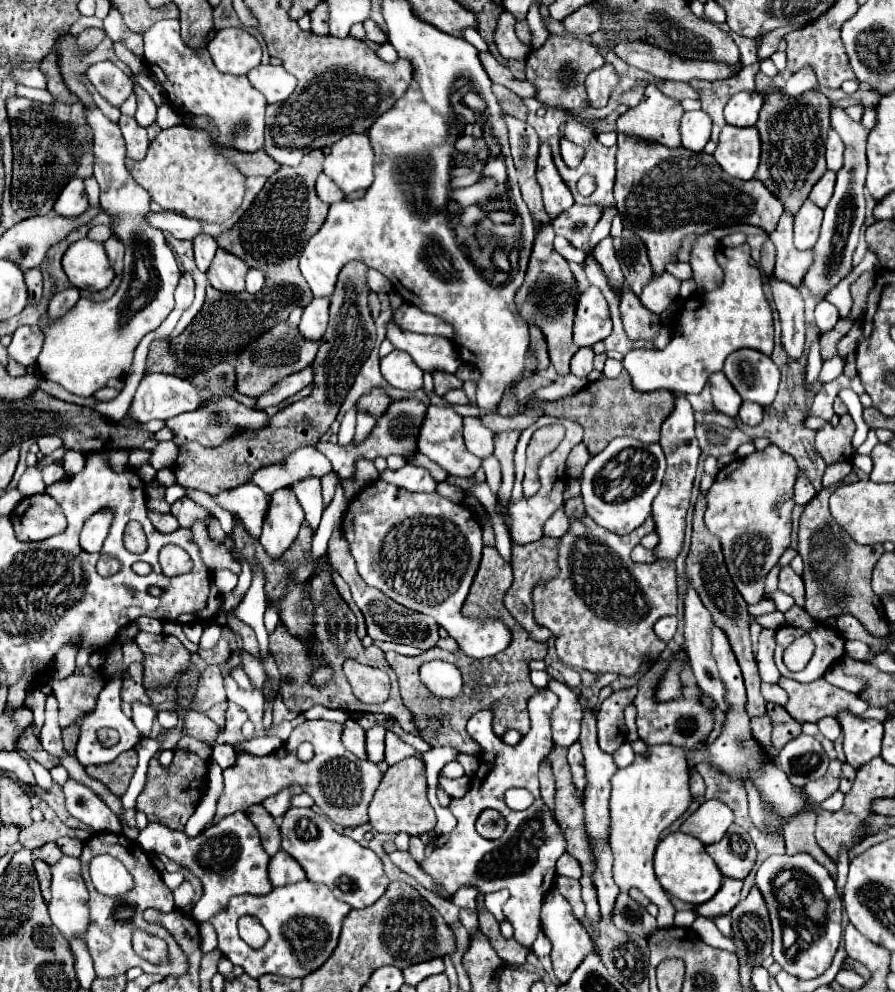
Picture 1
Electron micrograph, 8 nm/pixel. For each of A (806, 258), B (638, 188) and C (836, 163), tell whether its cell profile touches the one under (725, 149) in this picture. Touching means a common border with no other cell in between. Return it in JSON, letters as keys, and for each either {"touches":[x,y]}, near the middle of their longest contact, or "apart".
{"A":"apart","B":{"touches":[727,172]},"C":"apart"}

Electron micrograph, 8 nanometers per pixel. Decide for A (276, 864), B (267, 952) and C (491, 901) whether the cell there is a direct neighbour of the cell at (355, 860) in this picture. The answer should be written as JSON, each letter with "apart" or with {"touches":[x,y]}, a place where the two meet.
{"A":{"touches":[295,860]},"B":{"touches":[331,891]},"C":"apart"}

